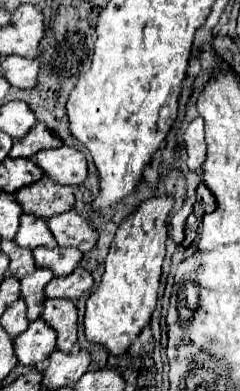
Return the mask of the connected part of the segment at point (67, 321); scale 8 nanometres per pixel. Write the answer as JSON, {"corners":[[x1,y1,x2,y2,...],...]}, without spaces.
{"corners":[[46,299,42,319,58,333,56,347,62,351,72,351,76,345,78,315,70,299]]}

